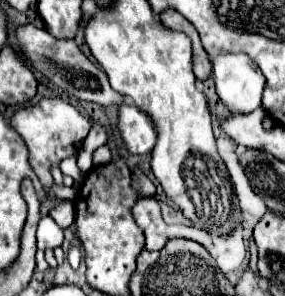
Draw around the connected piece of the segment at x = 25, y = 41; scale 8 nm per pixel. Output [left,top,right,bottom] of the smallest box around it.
[18,25,126,107]

